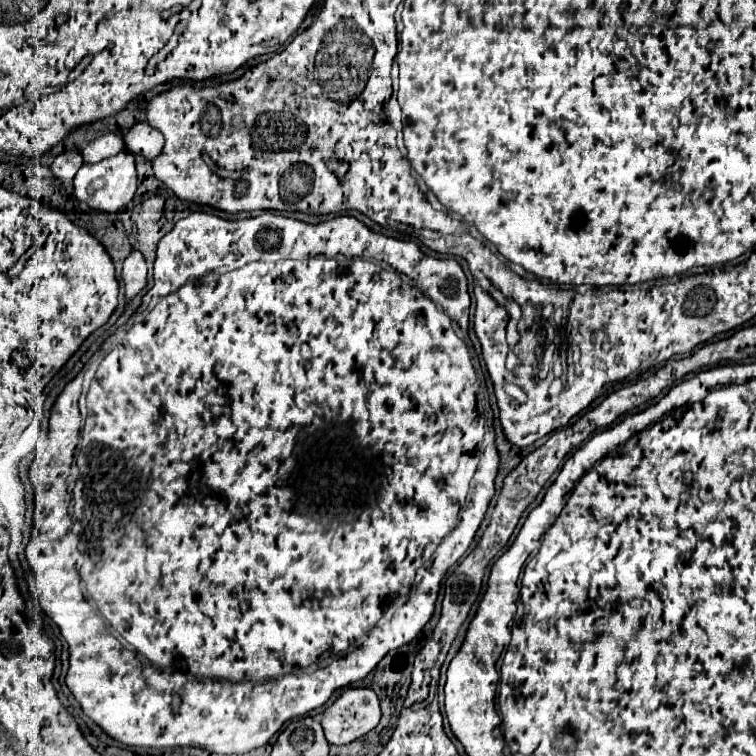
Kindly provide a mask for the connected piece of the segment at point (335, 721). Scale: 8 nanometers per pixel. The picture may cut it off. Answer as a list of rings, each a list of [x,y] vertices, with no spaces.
[[[347,688],[323,712],[321,726],[329,744],[349,744],[371,732],[379,718],[379,698],[371,688]]]

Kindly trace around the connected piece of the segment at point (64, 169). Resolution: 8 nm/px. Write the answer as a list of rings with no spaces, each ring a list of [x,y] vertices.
[[[69,150],[69,152],[63,152],[59,154],[53,164],[51,164],[51,170],[53,174],[63,182],[63,184],[69,184],[75,176],[75,172],[81,168],[83,164],[83,158],[79,154],[79,150]]]

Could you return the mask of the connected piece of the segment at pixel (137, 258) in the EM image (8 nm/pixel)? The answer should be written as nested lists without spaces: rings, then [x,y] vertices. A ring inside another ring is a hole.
[[[131,250],[131,254],[125,258],[121,278],[125,282],[127,300],[139,294],[139,290],[147,284],[147,264],[145,264],[143,254],[139,254],[139,250]]]

